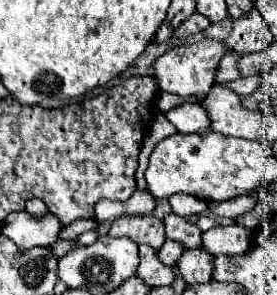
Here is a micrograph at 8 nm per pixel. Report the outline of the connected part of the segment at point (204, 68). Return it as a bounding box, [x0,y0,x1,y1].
[153,40,227,98]

